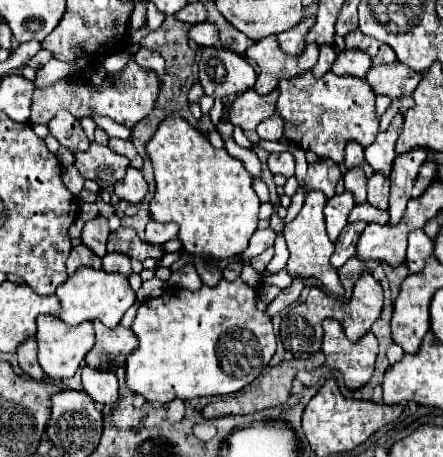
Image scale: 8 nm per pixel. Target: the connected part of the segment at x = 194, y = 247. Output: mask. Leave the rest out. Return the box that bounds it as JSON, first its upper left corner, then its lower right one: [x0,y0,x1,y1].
[147,115,259,259]

